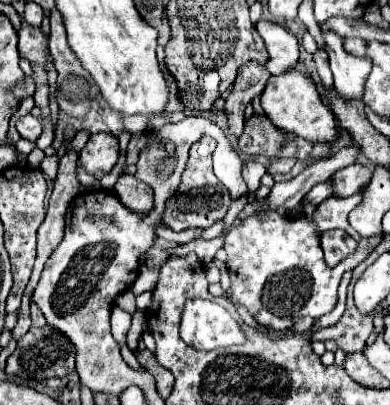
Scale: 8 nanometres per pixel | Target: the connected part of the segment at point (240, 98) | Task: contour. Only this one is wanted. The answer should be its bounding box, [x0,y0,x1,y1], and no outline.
[223,61,269,137]

